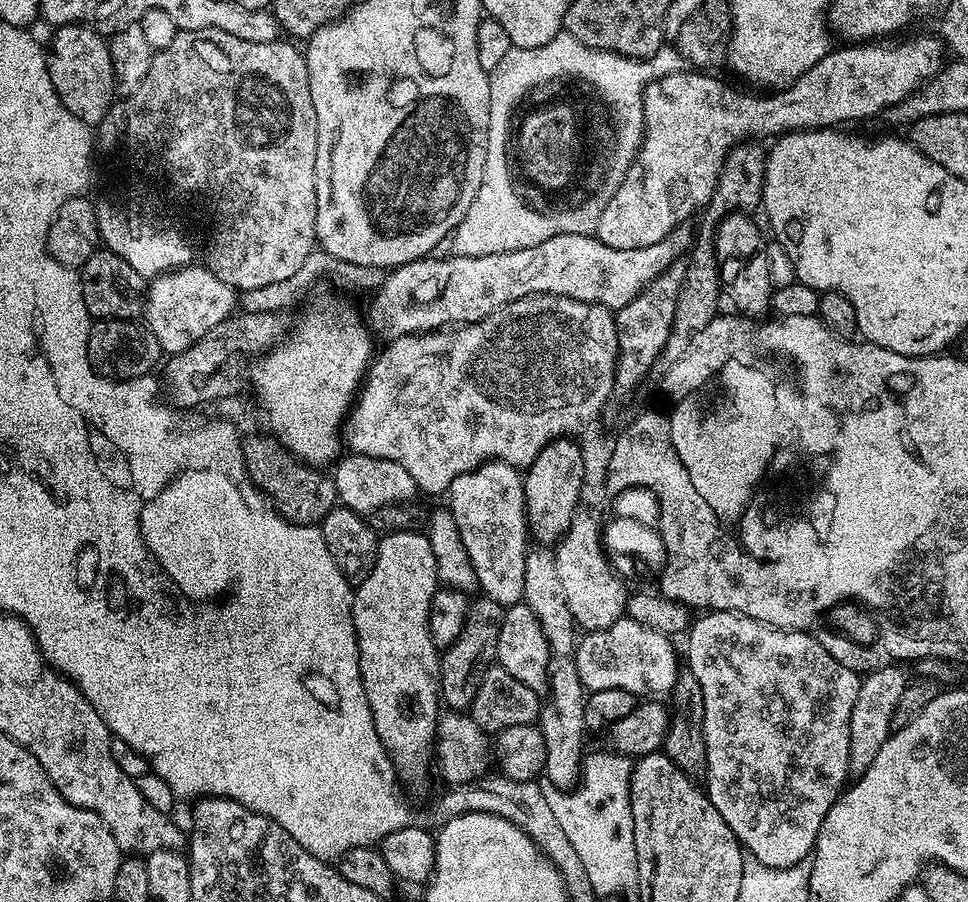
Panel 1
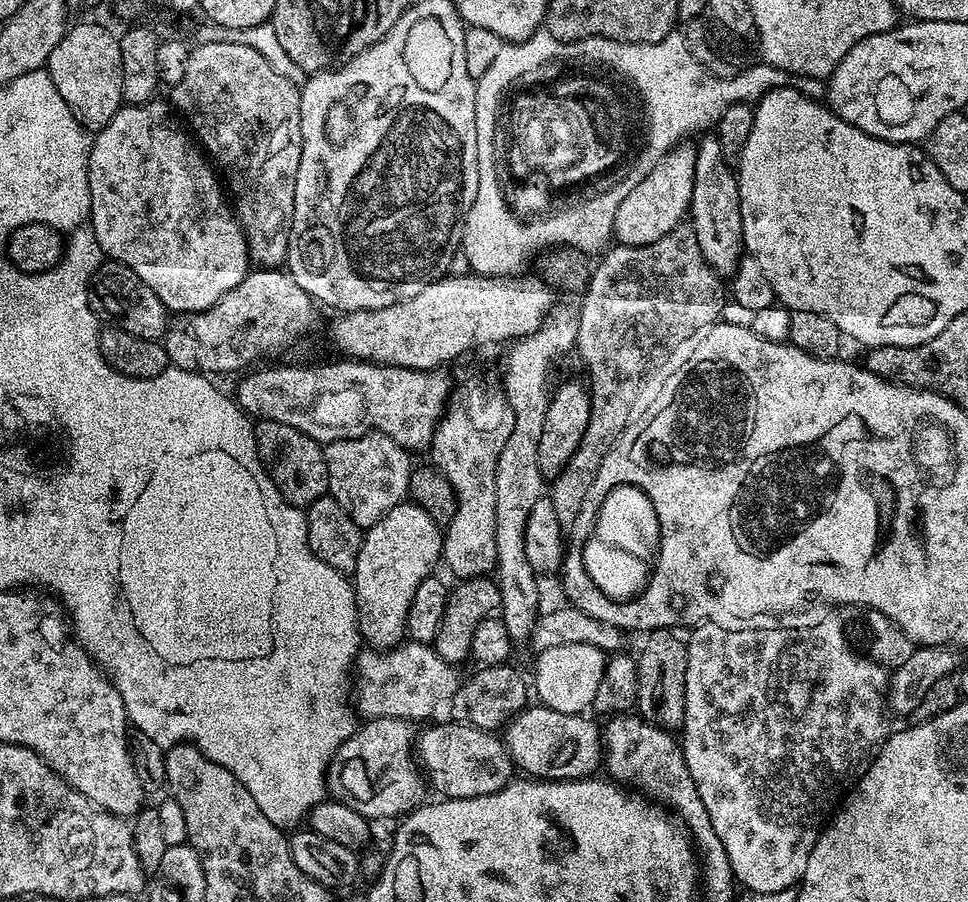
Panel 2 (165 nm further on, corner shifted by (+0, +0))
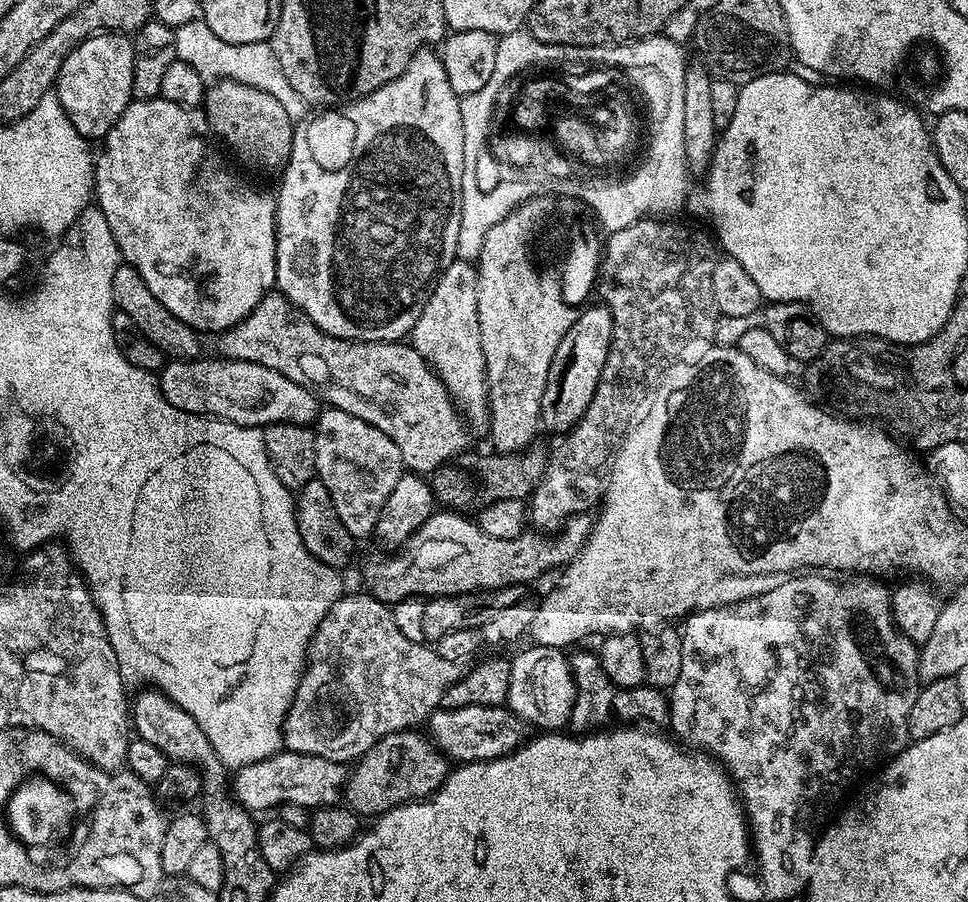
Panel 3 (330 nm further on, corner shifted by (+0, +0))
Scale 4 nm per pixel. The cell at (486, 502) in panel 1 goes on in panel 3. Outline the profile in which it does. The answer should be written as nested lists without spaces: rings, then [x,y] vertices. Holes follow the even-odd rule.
[[[459,258],[440,277],[410,333],[410,343],[440,375],[457,409],[473,425],[489,419],[488,374],[482,354],[482,334],[478,326],[478,268]]]

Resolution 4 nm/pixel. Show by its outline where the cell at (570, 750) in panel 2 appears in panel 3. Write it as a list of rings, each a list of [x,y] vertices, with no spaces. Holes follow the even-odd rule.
[[[506,706],[444,708],[433,712],[426,721],[426,732],[434,747],[444,753],[449,761],[460,764],[478,764],[508,756],[525,743],[524,731],[524,721]]]

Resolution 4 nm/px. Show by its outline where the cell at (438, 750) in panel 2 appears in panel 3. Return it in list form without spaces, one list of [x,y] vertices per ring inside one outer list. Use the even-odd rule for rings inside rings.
[[[405,730],[390,734],[386,738],[382,738],[380,743],[375,744],[365,756],[355,761],[354,767],[348,773],[348,782],[344,786],[342,800],[358,817],[379,818],[390,809],[405,803],[406,798],[417,801],[431,797],[447,780],[450,771],[448,757],[430,743],[427,735],[421,734],[419,736],[418,733],[419,731],[416,730]]]

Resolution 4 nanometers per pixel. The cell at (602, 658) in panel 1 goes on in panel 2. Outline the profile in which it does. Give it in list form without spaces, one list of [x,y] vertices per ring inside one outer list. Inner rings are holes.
[[[571,644],[570,646],[550,646],[550,650],[542,650],[535,657],[536,684],[534,680],[534,696],[541,705],[550,710],[558,710],[562,714],[584,714],[592,708],[594,694],[598,694],[598,682],[602,682],[602,674],[606,663],[606,653],[598,646],[589,644]]]

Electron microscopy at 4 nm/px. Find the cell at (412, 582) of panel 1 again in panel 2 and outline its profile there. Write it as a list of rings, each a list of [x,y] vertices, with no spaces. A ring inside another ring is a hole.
[[[411,502],[394,506],[394,510],[387,512],[377,524],[364,532],[364,541],[358,550],[354,587],[356,613],[365,645],[387,650],[405,639],[410,602],[414,602],[418,586],[433,575],[435,568],[432,567],[441,563],[443,550],[441,525],[435,524],[426,510]]]

